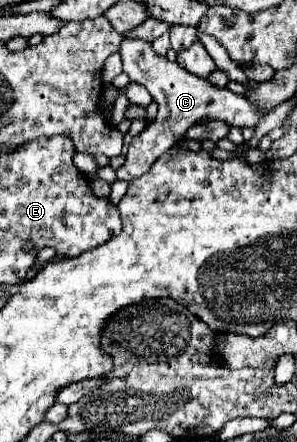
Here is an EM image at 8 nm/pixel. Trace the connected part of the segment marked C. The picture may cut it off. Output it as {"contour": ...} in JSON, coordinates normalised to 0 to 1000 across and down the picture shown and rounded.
{"contour":[[[421,84],[407,93],[401,124],[414,138],[414,161],[434,170],[441,183],[495,197],[515,229],[535,233],[535,256],[522,274],[502,287],[488,287],[481,301],[448,310],[434,342],[421,351],[421,369],[414,378],[394,382],[394,410],[448,410],[488,396],[515,378],[515,364],[529,364],[576,328],[589,328],[623,301],[623,292],[657,283],[670,269],[677,274],[758,274],[764,283],[785,283],[805,292],[865,287],[865,278],[886,269],[886,251],[859,233],[825,224],[825,215],[737,201],[710,192],[697,179],[677,179],[623,161],[589,138],[569,138],[562,129],[529,124],[502,93]]]}

